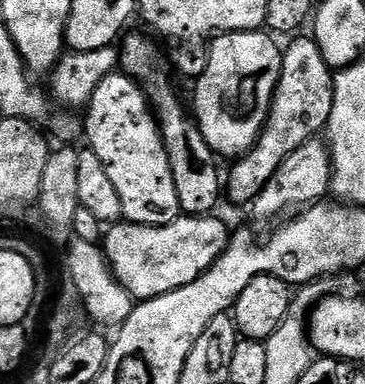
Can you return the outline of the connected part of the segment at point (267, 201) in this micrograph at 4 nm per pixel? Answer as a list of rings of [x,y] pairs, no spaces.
[[[322,138],[306,140],[304,146],[296,146],[296,150],[292,150],[292,154],[288,154],[284,158],[284,162],[280,162],[276,174],[272,174],[272,178],[266,183],[264,190],[260,190],[260,194],[249,205],[248,211],[254,215],[256,223],[273,225],[279,218],[285,217],[295,210],[319,203],[325,197],[322,195],[330,192],[331,175],[332,165],[327,141]]]

